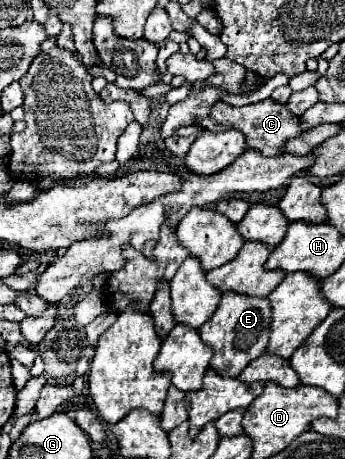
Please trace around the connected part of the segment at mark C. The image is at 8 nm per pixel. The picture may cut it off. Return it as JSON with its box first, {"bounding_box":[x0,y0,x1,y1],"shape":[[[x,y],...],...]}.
{"bounding_box":[196,98,302,156],"shape":[[[272,98],[256,102],[256,104],[248,104],[248,106],[230,106],[226,102],[216,102],[212,106],[212,112],[206,118],[198,118],[196,124],[212,130],[212,132],[222,132],[228,128],[236,128],[246,136],[246,144],[248,148],[260,150],[264,156],[278,156],[280,150],[284,148],[284,144],[292,138],[298,138],[302,134],[300,130],[300,118],[296,118],[286,104],[278,104]]]}

